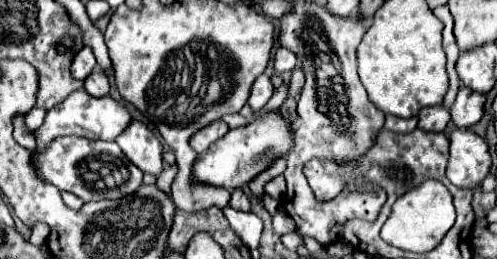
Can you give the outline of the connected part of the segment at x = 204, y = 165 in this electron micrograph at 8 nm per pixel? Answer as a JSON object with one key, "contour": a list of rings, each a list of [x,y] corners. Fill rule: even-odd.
{"contour":[[[276,108],[272,112],[256,116],[248,126],[230,130],[224,138],[212,144],[208,152],[202,152],[194,164],[194,176],[204,184],[222,186],[226,190],[242,188],[260,172],[264,172],[276,158],[288,156],[294,144],[296,140],[294,140],[292,122],[286,114],[282,114],[280,108]]]}

